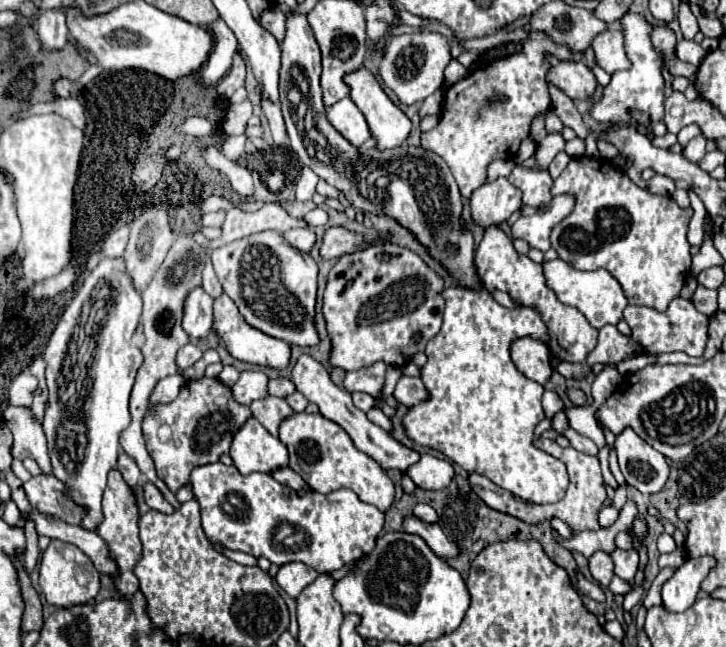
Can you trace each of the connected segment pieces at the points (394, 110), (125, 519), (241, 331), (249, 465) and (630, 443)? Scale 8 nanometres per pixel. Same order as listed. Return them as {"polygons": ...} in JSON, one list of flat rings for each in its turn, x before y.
{"polygons":[[[364,65,358,67,356,71,350,71,344,75,344,83,350,89,350,99,358,105,358,109,364,113,372,137,376,137,378,141,378,149,390,149,390,147,398,147,402,145,402,141,410,135,410,119,392,103,392,99,384,93,382,85,376,81,374,73,370,69,366,69]],[[112,469,108,473,108,487,106,487,104,499,102,499,102,515,104,515,104,519,96,525,94,533,104,539,108,553,110,553,112,561,116,563,116,573,110,577,110,581,122,599,132,599,140,587,138,577,134,575,134,567,142,559,142,543,138,537,140,511,138,511,138,501,136,501,136,489,124,481,124,477,118,469]],[[222,293,220,297,214,299,214,325,212,325,212,329,218,335,218,339,224,343,228,353,240,361,262,365,262,367,274,367,274,369,284,369,288,365,290,345,286,341,270,337,270,335,262,333,260,329,248,325,244,321,244,317,240,315,236,303,226,293]],[[254,417,236,433,230,457,242,475,274,473,288,465,286,445,278,437,272,437]],[[630,427,616,437,614,449,628,485,636,487,640,493,658,493,664,487,670,471,666,457,640,439]]]}

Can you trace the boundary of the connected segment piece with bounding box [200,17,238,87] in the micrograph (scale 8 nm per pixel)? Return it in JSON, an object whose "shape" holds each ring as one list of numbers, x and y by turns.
{"shape":[[220,17,210,23,210,31,214,35,214,47,200,73,200,79,206,87,214,85,218,79,226,75,226,71,232,67,232,55,238,49,238,41,232,29]]}

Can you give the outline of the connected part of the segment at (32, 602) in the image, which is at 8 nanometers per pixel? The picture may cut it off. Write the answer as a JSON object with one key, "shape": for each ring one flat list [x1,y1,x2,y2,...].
{"shape":[[16,565,16,569,20,569,20,587,22,587,22,597,24,597,24,603,26,603,26,609,24,609,24,617,22,617,22,631,40,631,42,629,42,603,40,603,40,597,38,593,34,591,32,583,30,583,30,577,24,573,24,567,22,565]]}

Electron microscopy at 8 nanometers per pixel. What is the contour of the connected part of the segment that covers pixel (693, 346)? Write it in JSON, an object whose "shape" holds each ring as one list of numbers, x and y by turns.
{"shape":[[676,297,664,313,658,313,652,307,628,305,624,309,624,321,632,329,632,339,642,345,646,355,660,355,672,351,684,351,690,357,702,357,708,341,708,317,700,313,690,299]]}

